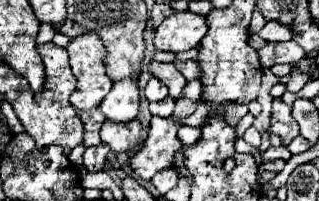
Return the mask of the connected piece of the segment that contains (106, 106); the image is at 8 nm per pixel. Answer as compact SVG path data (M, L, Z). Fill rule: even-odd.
M121 79L113 83L113 89L101 101L101 111L109 121L127 123L139 113L139 85L137 79Z

